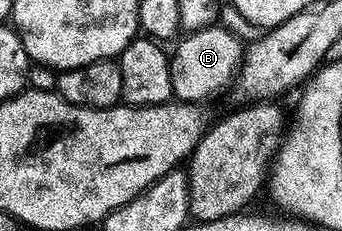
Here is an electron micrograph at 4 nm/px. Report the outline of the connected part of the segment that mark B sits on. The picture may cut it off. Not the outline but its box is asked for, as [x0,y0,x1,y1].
[170,25,244,101]

